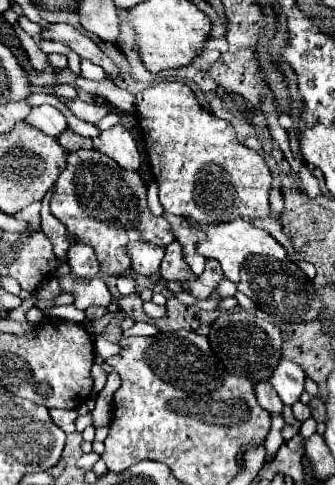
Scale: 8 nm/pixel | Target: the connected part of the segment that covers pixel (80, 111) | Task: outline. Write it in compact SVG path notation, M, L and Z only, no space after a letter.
M66 100L66 106L70 108L70 112L84 120L84 122L90 122L90 124L96 124L100 118L104 118L110 110L108 106L98 106L98 104L88 104L88 102L82 102L82 100Z

